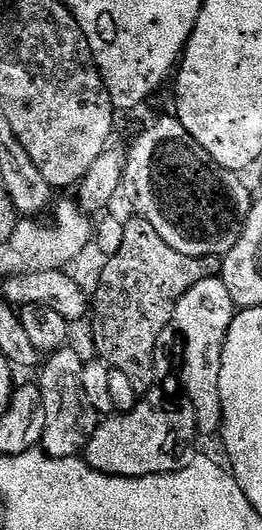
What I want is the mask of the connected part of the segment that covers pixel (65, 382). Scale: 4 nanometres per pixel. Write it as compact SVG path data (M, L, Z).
M71 347L57 349L41 362L36 384L44 403L44 435L40 446L41 452L56 459L68 459L79 456L86 444L92 439L96 427L100 424L100 414L88 403L88 395L84 395L84 379L81 357Z

